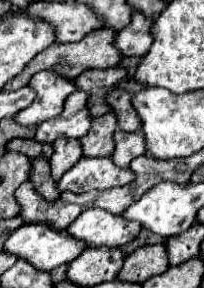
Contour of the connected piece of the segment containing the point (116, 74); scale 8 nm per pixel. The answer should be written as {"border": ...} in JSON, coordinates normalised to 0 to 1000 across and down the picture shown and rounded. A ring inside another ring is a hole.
{"border":[[[525,236],[525,243],[426,243],[358,278],[377,313],[417,313],[436,326],[426,375],[446,410],[534,389],[525,354],[505,354],[505,326],[525,326],[525,313],[554,292],[574,292],[603,264],[613,264],[603,236]]]}

